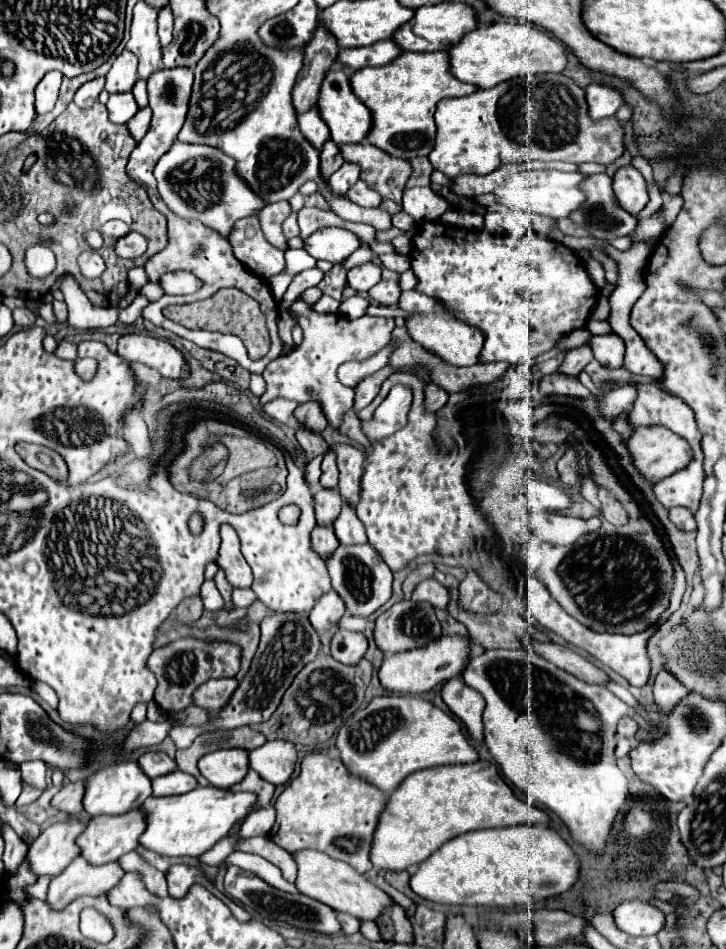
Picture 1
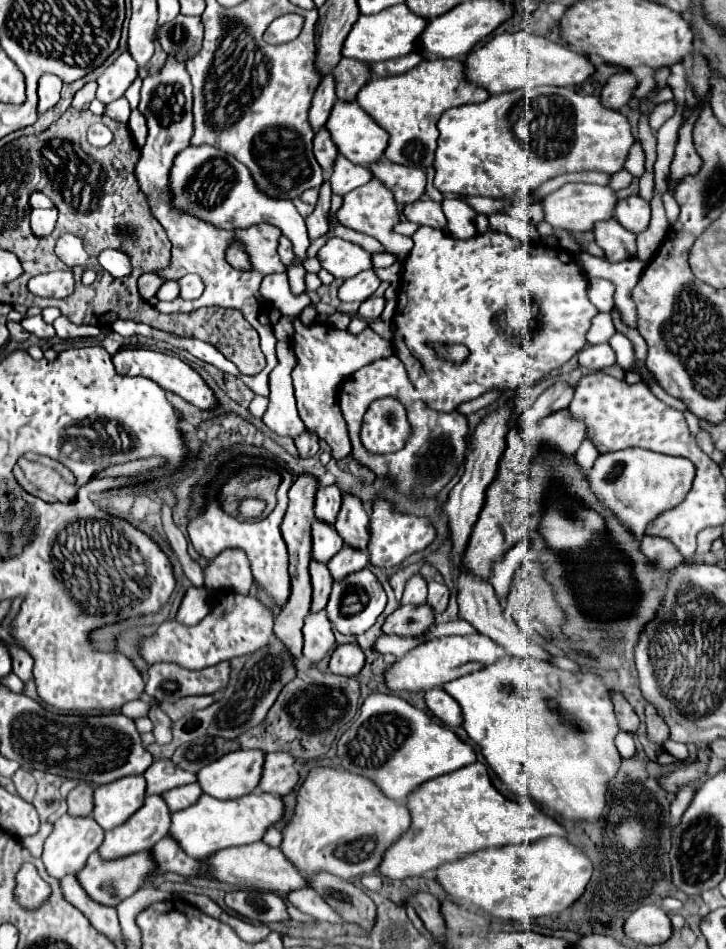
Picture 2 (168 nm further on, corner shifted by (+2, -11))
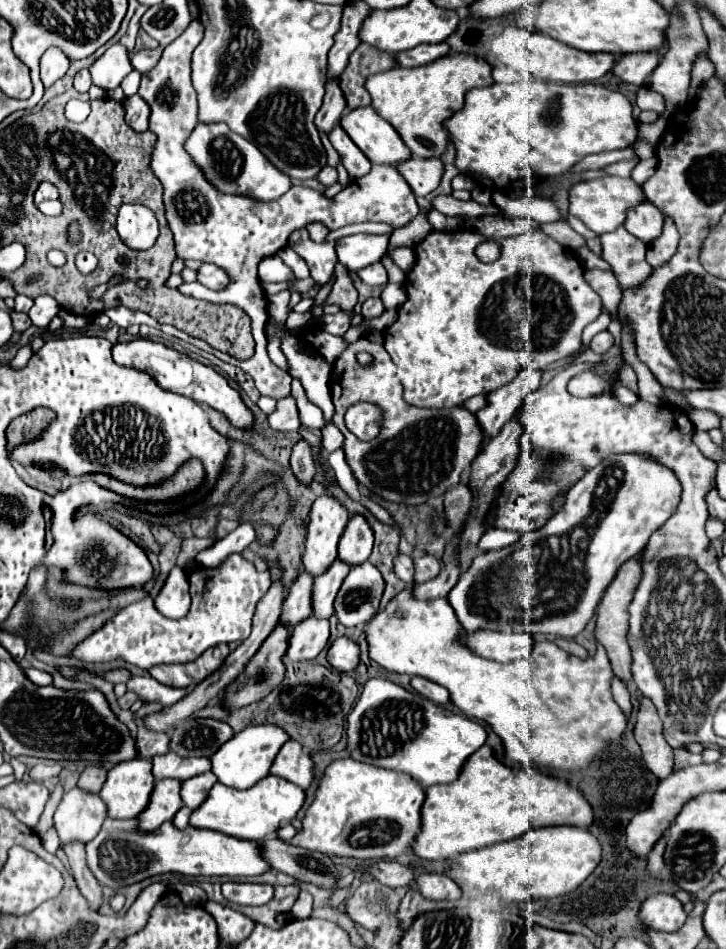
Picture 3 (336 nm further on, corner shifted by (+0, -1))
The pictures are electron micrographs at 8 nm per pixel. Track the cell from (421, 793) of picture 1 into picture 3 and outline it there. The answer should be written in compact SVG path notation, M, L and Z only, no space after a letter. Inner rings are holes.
M483 745L469 757L463 775L455 783L427 787L425 793L423 827L413 843L413 851L429 861L509 841L535 827L575 825L587 829L593 823L593 809L575 785L529 765L511 769L493 755L489 745Z

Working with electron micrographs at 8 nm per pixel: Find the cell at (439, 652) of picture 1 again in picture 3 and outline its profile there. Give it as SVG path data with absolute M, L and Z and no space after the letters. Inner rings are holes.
M477 631L475 635L467 633L465 637L465 643L479 655L487 657L487 659L493 659L493 661L503 661L503 663L509 663L509 661L515 661L515 659L523 659L523 657L529 657L531 651L533 651L533 637L527 635L527 633L499 633L499 631Z

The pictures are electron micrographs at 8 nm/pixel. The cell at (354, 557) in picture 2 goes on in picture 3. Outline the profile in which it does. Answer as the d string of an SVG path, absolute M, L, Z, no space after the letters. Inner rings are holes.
M339 559L331 565L331 571L327 571L327 575L319 575L319 579L313 581L313 589L311 589L311 607L313 607L313 615L317 619L329 619L333 615L333 601L335 595L343 583L343 579L347 577L347 571L351 567L343 567L343 563L339 563Z

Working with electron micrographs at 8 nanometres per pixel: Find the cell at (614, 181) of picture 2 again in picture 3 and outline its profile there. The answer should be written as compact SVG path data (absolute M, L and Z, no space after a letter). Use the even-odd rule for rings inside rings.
M647 159L647 161L639 161L637 163L637 167L633 169L633 173L631 173L631 177L639 183L639 185L643 185L653 173L655 173L655 169L657 169L657 159Z

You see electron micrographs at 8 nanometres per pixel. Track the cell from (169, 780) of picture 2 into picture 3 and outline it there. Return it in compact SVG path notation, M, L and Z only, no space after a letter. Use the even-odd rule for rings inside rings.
M175 753L155 755L153 759L153 775L155 779L167 779L175 777L179 781L191 779L199 773L205 773L211 769L211 761L207 757L195 757L195 759L183 759Z

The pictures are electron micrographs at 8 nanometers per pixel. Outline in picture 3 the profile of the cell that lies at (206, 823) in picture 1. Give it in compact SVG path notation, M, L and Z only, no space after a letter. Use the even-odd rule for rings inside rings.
M275 775L261 779L255 787L245 789L245 791L231 789L223 783L215 783L215 787L209 791L207 801L191 813L191 825L209 827L213 831L221 831L231 837L259 843L267 835L277 833L277 829L283 823L293 821L299 809L303 807L303 803L305 803L305 791L297 787L295 783L275 777Z

